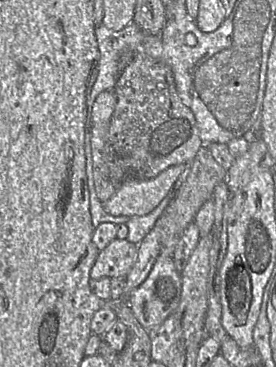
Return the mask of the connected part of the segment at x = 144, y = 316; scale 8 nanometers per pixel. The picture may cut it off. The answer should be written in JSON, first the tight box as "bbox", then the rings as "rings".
{"bbox":[128,253,180,331],"rings":[[[160,253],[146,280],[128,295],[128,305],[147,331],[162,324],[178,308],[180,275],[172,256]]]}

